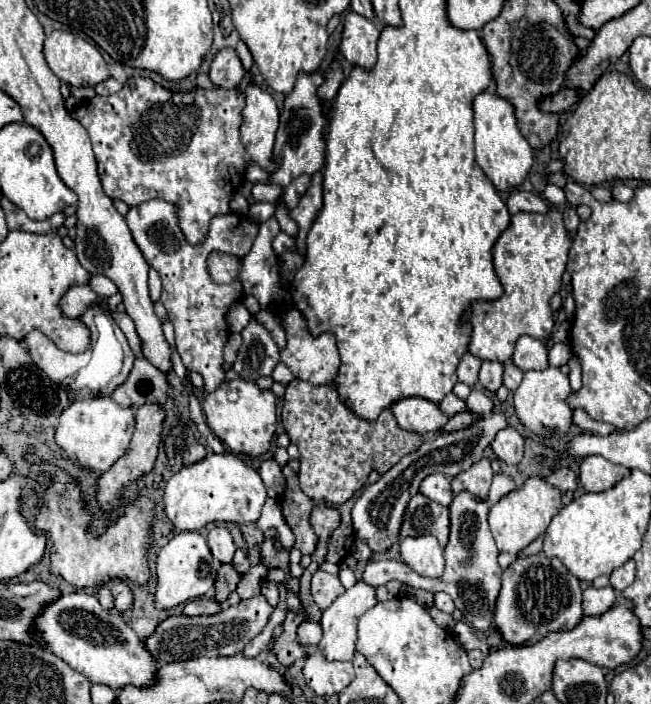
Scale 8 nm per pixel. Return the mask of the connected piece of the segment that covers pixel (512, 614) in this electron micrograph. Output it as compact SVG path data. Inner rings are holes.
M541 551L537 555L517 557L503 571L503 587L497 597L493 623L507 643L533 645L549 631L573 629L581 619L581 581L559 559L549 559Z

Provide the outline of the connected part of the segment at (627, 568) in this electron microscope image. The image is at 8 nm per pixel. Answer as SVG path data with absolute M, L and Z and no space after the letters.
M627 561L625 565L621 565L619 569L615 569L611 575L611 587L615 591L623 591L625 587L629 587L633 581L635 581L635 563L633 561Z

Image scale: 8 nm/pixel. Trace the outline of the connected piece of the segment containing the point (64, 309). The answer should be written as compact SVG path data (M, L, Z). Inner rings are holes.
M77 285L77 287L71 287L61 299L59 299L59 307L61 307L61 313L65 317L71 317L71 319L77 319L87 307L91 307L95 301L99 301L99 297L87 287L87 285Z

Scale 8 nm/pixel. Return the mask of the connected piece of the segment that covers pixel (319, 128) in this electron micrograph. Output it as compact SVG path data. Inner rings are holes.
M301 73L297 77L295 89L285 97L281 123L277 129L277 141L275 141L275 155L273 163L277 165L275 171L269 173L269 179L265 183L253 183L249 203L277 203L283 189L291 183L291 179L307 173L313 175L315 171L323 169L325 165L325 141L323 141L323 129L327 125L327 119L321 111L321 103L317 99L317 87L323 83L321 73L305 75Z

